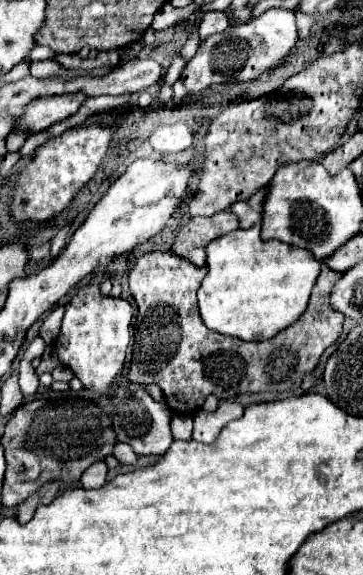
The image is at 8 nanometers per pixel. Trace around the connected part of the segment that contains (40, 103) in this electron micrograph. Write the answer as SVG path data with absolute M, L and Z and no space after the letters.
M74 93L74 95L58 95L48 99L36 99L26 107L26 115L18 121L18 127L28 127L30 133L38 133L48 129L50 125L74 115L80 105L84 103L86 95Z

